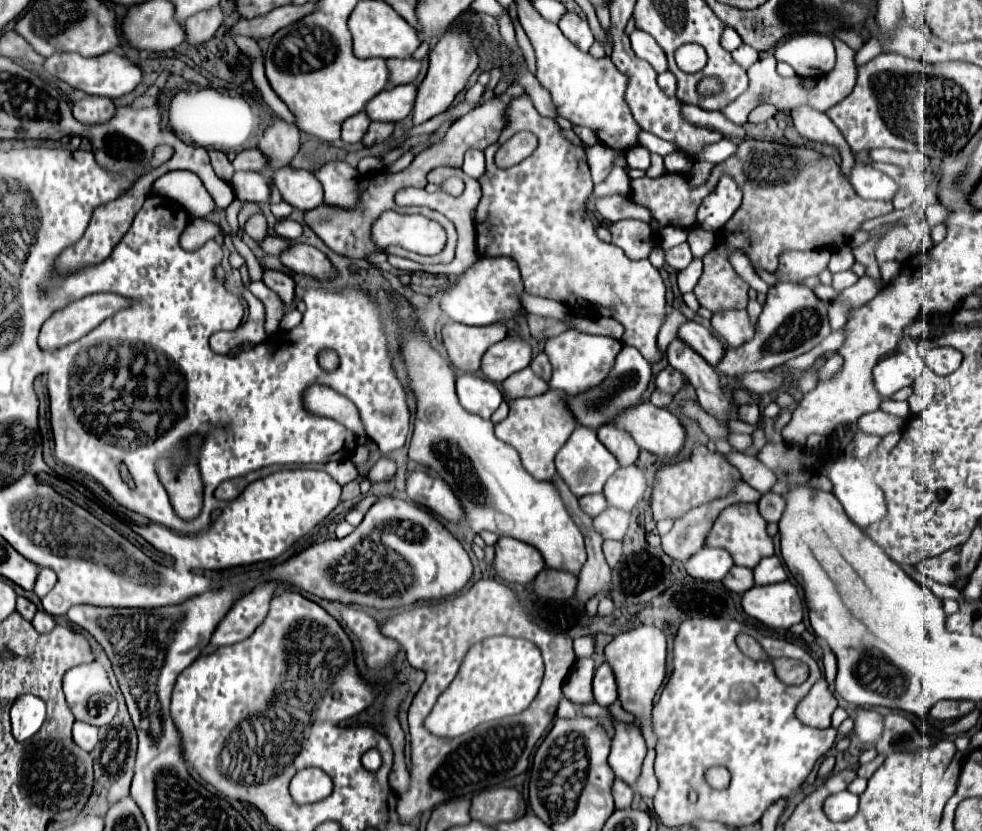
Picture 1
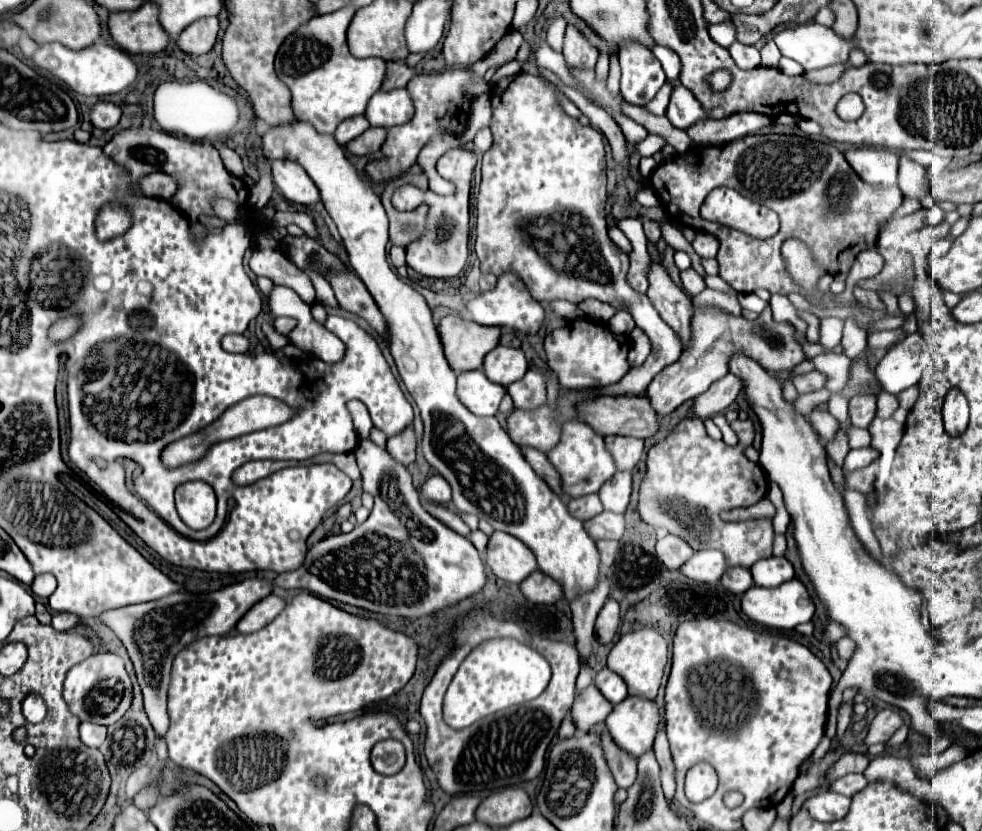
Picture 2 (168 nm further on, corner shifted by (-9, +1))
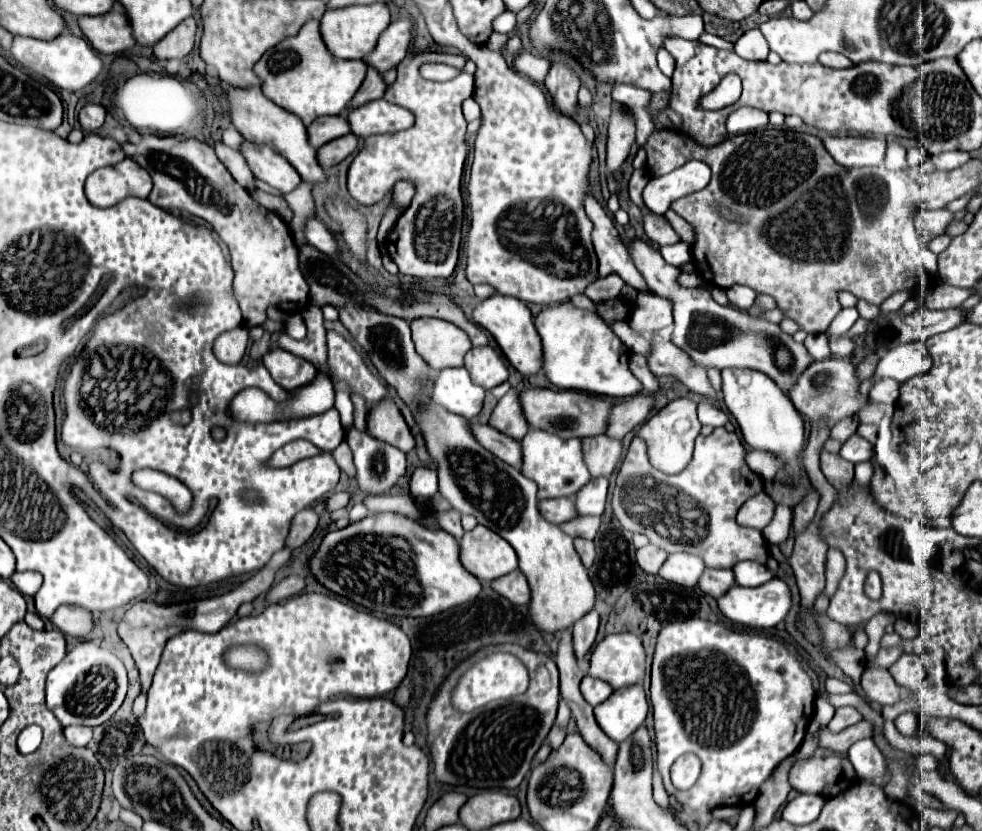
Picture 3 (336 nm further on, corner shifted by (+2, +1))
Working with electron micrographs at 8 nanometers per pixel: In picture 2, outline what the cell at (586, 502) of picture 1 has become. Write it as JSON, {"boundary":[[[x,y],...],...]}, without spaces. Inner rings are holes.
{"boundary":[[[588,494],[588,496],[582,496],[582,498],[568,500],[566,506],[568,506],[570,516],[574,516],[574,518],[578,518],[578,520],[582,520],[582,522],[594,518],[598,512],[604,510],[596,494]]]}

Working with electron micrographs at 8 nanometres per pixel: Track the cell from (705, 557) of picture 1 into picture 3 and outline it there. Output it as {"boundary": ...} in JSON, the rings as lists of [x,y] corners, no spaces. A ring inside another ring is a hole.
{"boundary":[[[679,552],[679,554],[669,554],[669,558],[659,570],[659,576],[679,586],[695,586],[703,570],[705,564],[699,556],[689,552]]]}

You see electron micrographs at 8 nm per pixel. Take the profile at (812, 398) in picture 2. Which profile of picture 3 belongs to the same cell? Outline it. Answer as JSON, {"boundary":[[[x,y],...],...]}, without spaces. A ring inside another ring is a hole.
{"boundary":[[[877,380],[871,386],[871,400],[883,404],[895,404],[899,396],[899,384],[895,380]]]}

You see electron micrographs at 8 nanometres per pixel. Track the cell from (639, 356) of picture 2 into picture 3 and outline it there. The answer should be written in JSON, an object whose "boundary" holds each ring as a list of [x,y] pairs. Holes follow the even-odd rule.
{"boundary":[[[639,294],[627,324],[637,334],[653,334],[657,330],[665,330],[673,324],[671,302],[657,294]]]}

